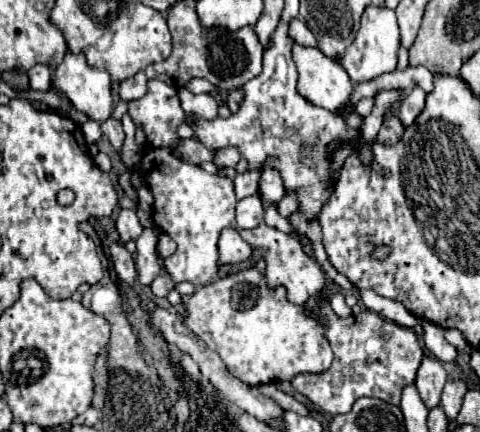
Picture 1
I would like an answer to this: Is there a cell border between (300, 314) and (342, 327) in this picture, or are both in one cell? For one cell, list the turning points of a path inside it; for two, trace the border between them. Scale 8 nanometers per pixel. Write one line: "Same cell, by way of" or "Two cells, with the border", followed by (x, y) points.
Two cells, with the border (292, 383), (296, 376), (321, 374), (332, 366), (334, 351), (326, 338), (327, 326), (317, 315), (319, 309), (329, 303)

